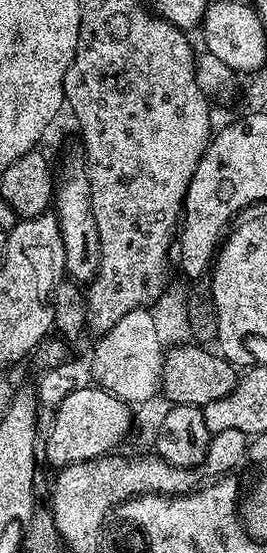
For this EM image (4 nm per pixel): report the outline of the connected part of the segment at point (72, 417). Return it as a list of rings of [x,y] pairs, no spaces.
[[[75,387],[55,408],[54,428],[51,429],[50,437],[42,445],[43,456],[45,453],[49,463],[56,465],[55,467],[82,463],[111,454],[115,450],[112,448],[132,429],[129,402],[102,388],[91,388]]]

